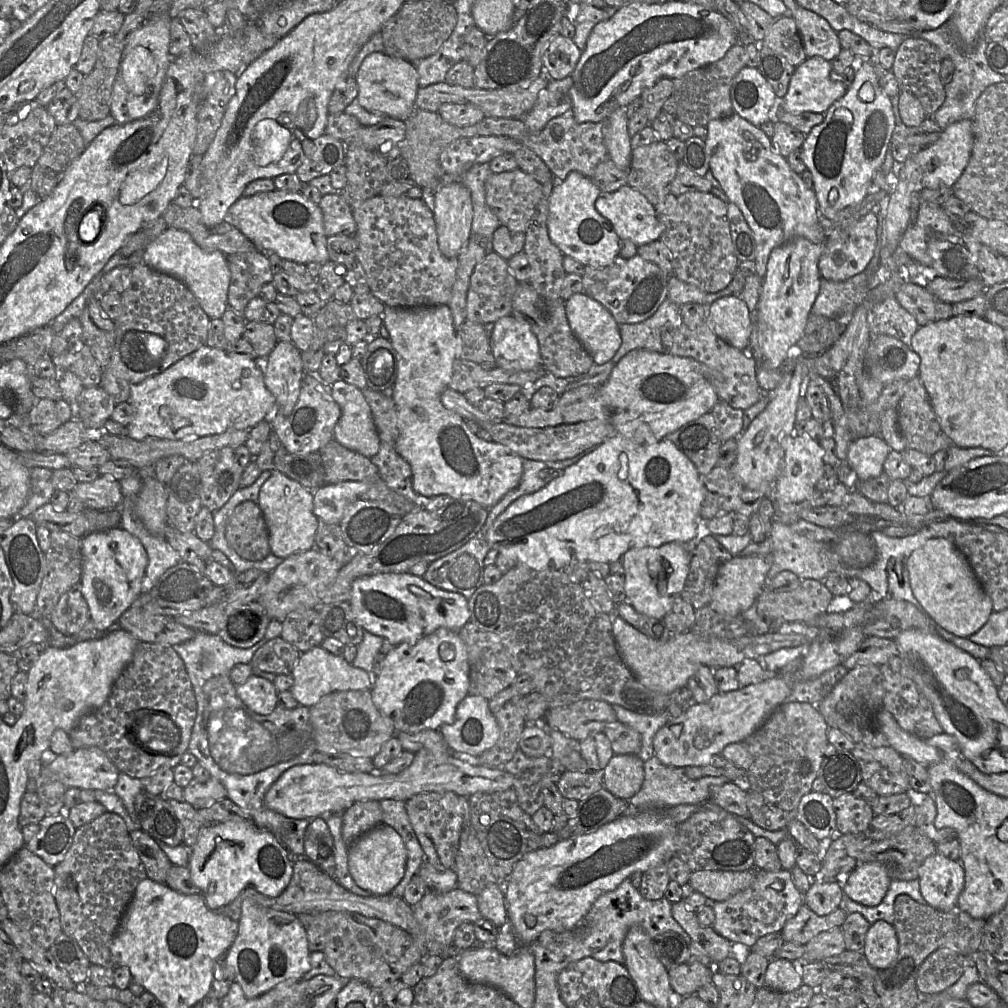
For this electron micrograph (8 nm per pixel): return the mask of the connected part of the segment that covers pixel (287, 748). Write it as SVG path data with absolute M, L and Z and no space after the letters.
M198 631L193 639L172 646L185 664L197 700L197 715L187 752L193 754L210 775L224 786L227 792L226 799L248 813L256 825L267 829L277 839L282 838L292 857L303 857L304 833L310 820L289 818L268 809L264 804L264 795L287 769L295 765L313 763L313 753L316 748L310 722L310 709L301 705L294 709L286 709L278 703L272 713L256 714L237 696L236 685L230 679L231 669L237 664L250 664L255 652L266 642L263 638L254 646L241 649L227 644L216 635Z

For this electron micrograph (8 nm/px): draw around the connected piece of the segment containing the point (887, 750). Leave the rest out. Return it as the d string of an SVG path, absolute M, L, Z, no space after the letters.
M856 743L851 753L859 763L862 782L878 795L906 793L909 789L904 757L892 747Z

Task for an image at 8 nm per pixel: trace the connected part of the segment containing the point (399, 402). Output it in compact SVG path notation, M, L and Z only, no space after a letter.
M385 306L382 318L398 359L397 377L391 394L398 412L399 436L395 450L410 464L412 486L421 497L421 506L423 499L434 495L447 495L455 499L473 500L486 509L491 508L507 492L519 485L524 459L503 444L479 438L469 430L463 417L445 408L441 402L442 392L449 388L454 360L458 358L457 331L449 306Z

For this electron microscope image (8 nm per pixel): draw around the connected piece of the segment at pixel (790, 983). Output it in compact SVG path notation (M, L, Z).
M777 957L769 960L765 973L765 987L780 992L790 992L798 989L802 984L797 962Z

